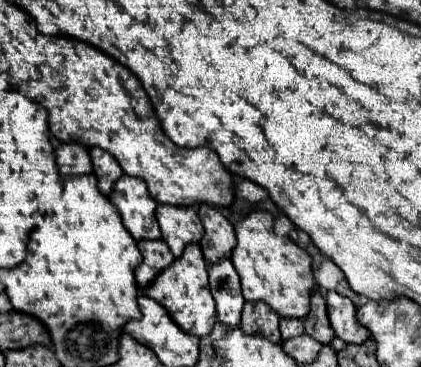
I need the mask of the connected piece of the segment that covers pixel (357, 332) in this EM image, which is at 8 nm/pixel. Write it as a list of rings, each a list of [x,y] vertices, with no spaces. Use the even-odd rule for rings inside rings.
[[[327,292],[325,300],[329,320],[337,338],[341,338],[347,344],[363,344],[369,338],[369,330],[357,322],[355,304],[337,292]]]

